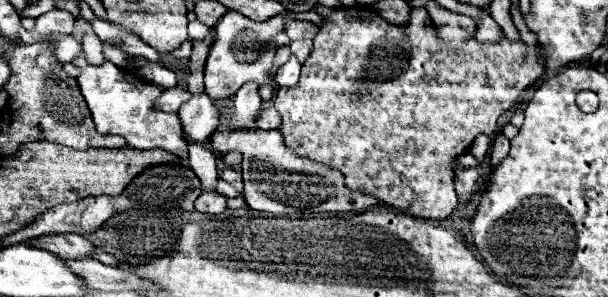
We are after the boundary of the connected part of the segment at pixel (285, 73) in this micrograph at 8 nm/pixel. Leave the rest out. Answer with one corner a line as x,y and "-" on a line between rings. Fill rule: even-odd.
292,56
278,72
276,72
276,86
278,88
292,88
296,86
298,78
300,78
300,68
302,64

